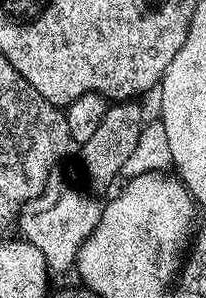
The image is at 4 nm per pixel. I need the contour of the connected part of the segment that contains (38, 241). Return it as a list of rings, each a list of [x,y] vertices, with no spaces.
[[[51,174],[42,193],[20,207],[17,216],[18,234],[39,250],[51,273],[70,272],[74,268],[81,245],[89,237],[103,212],[100,200],[95,200],[98,198],[94,194],[86,190],[78,191],[65,176],[59,174]]]

